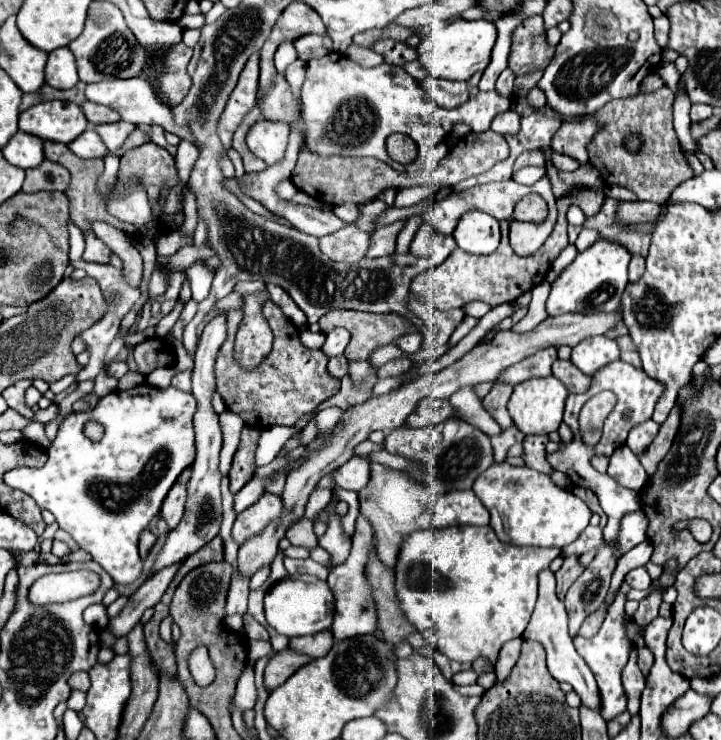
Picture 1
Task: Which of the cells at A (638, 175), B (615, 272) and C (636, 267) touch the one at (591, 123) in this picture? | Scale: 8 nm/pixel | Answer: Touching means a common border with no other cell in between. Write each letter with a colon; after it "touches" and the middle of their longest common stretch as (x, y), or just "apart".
A: touches (595, 135)
B: apart
C: apart

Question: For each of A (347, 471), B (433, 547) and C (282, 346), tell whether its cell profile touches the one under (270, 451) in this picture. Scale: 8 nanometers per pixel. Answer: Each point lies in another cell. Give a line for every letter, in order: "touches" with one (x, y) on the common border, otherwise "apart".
A: apart
B: apart
C: touches (277, 425)

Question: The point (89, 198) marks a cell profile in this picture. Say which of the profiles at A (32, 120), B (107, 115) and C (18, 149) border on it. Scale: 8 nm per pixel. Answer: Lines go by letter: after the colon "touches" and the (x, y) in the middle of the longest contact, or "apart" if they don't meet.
A: touches (55, 140)
B: apart
C: touches (43, 149)

